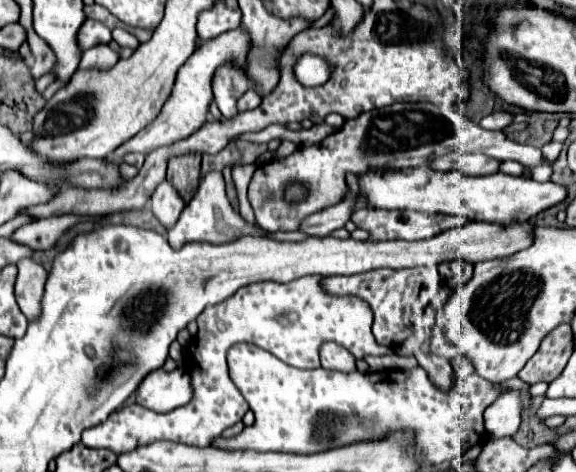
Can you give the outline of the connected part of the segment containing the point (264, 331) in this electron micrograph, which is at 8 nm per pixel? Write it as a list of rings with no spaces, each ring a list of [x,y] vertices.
[[[302,276],[286,284],[260,282],[240,288],[218,306],[204,308],[196,318],[198,334],[186,348],[186,370],[192,376],[192,388],[196,396],[186,406],[180,406],[166,414],[156,414],[138,404],[124,406],[104,424],[88,428],[82,442],[90,448],[108,448],[116,454],[128,452],[136,446],[148,445],[158,440],[172,440],[190,446],[208,446],[214,436],[220,436],[228,426],[234,426],[248,412],[248,404],[240,390],[228,376],[226,352],[232,344],[248,342],[272,352],[288,366],[310,370],[318,368],[318,350],[324,342],[336,342],[356,358],[368,354],[384,356],[392,350],[376,344],[372,336],[372,310],[358,296],[336,296],[322,288],[324,276]]]

